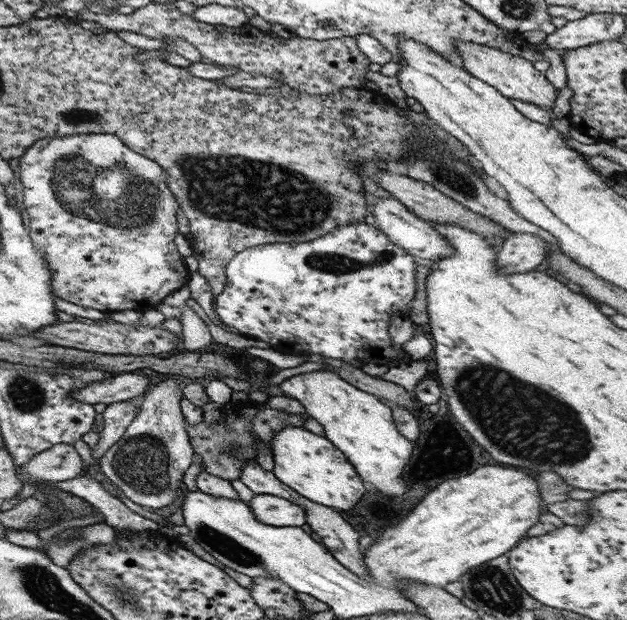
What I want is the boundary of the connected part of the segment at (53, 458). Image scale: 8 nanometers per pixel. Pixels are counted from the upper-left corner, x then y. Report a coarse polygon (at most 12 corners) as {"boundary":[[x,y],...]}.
{"boundary":[[58,444],[16,467],[22,480],[72,479],[85,464],[72,444]]}

